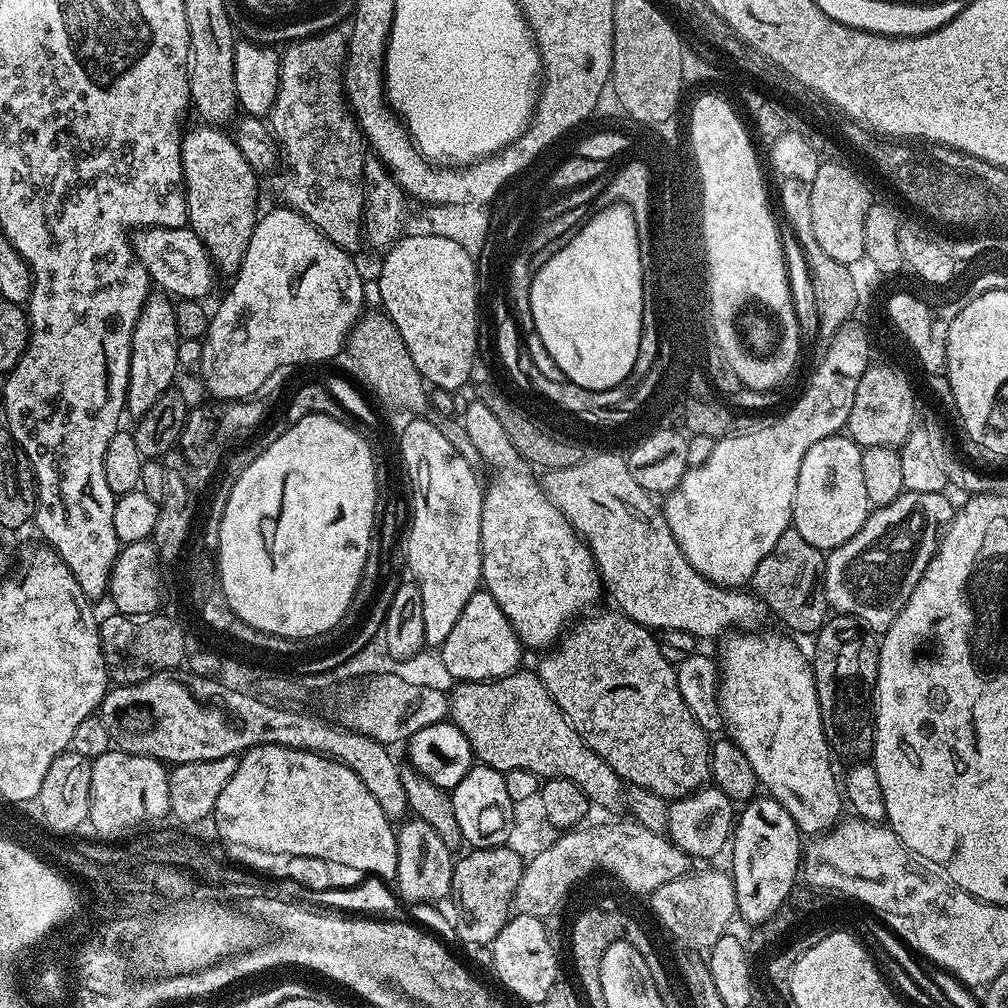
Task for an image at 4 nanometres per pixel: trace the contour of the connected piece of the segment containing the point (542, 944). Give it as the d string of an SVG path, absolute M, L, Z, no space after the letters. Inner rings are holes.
M516 914L502 926L499 934L492 940L493 964L491 971L496 972L500 984L508 992L513 992L525 1005L542 1003L546 998L548 985L552 979L561 975L562 968L556 961L556 948L548 937L548 928L539 916Z

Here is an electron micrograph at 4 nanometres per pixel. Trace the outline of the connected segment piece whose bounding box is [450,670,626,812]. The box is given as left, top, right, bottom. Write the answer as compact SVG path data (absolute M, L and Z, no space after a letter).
M517 670L509 674L508 676L503 676L497 680L465 680L463 682L457 683L455 685L456 689L450 692L450 720L451 723L458 726L458 730L462 730L462 734L466 734L466 738L470 742L472 747L472 755L475 757L479 763L490 766L494 770L505 773L510 770L530 770L535 776L541 778L563 778L565 780L573 780L575 784L582 791L586 793L589 801L593 805L596 804L600 808L605 808L608 812L620 812L625 811L626 808L626 784L625 781L620 779L620 776L614 769L606 763L606 761L601 758L598 753L594 750L590 750L584 745L584 740L577 734L574 730L574 726L568 721L566 717L562 714L562 710L556 706L554 698L550 698L550 694L546 690L544 683L540 681L539 675L535 671L524 672L525 670Z

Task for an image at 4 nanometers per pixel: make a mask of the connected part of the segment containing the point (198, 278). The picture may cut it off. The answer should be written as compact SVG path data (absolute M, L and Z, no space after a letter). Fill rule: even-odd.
M154 227L139 229L132 238L136 257L142 262L153 283L177 299L205 299L216 278L212 260L201 239L191 228Z

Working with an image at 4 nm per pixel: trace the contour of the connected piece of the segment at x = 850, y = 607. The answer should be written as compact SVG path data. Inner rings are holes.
M905 491L894 502L869 511L866 522L850 542L831 549L824 561L824 593L829 609L842 616L861 620L870 631L887 632L906 606L914 586L926 574L940 537L952 523L954 504L943 491L914 493Z

